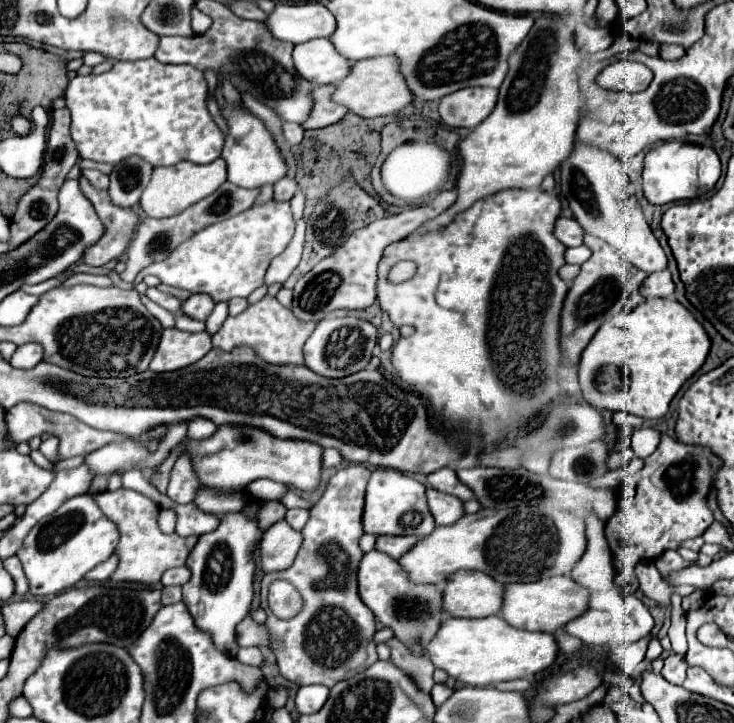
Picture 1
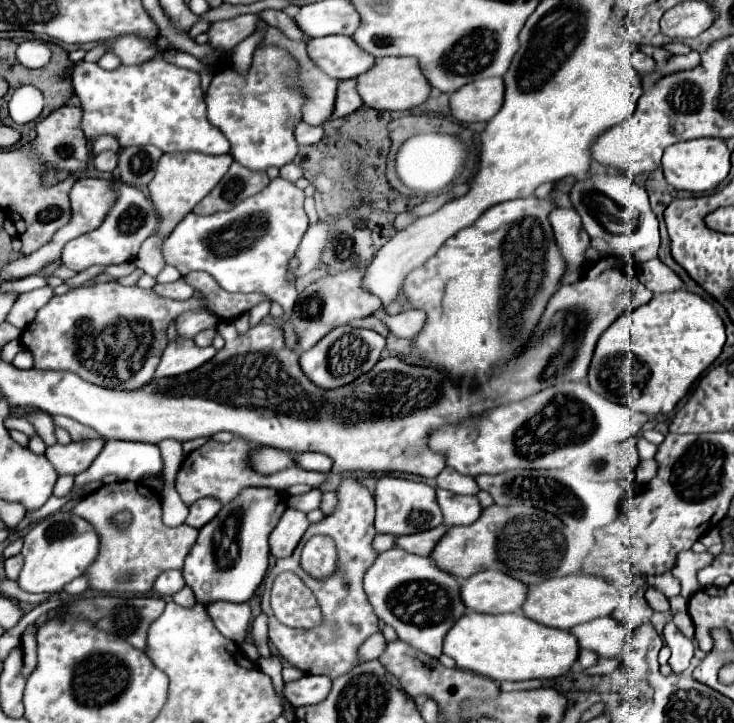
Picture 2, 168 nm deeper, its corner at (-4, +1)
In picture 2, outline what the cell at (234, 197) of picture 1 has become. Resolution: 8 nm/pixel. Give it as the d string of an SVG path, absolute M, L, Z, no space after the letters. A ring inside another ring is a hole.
M233 161L227 175L223 175L223 181L219 181L219 185L215 185L215 189L199 205L195 205L193 213L209 215L209 213L225 211L231 205L259 193L267 185L269 185L269 177L265 171L251 171L239 165L237 161Z

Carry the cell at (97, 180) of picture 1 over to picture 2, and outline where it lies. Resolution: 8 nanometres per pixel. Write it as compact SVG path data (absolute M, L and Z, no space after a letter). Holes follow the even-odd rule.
M103 151L103 153L95 155L93 163L95 163L97 171L109 173L109 171L113 171L113 169L117 167L117 153L113 153L113 151Z

